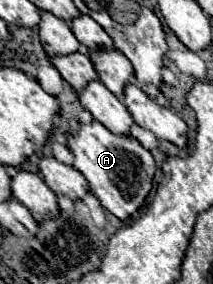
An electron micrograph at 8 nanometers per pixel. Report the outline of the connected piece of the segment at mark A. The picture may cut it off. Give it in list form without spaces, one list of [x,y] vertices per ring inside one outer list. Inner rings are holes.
[[[97,121],[89,125],[79,123],[77,133],[67,133],[67,147],[75,157],[73,167],[83,173],[91,193],[109,213],[113,213],[121,221],[127,221],[135,211],[143,207],[153,187],[153,175],[157,165],[153,155],[135,137],[113,135]]]

